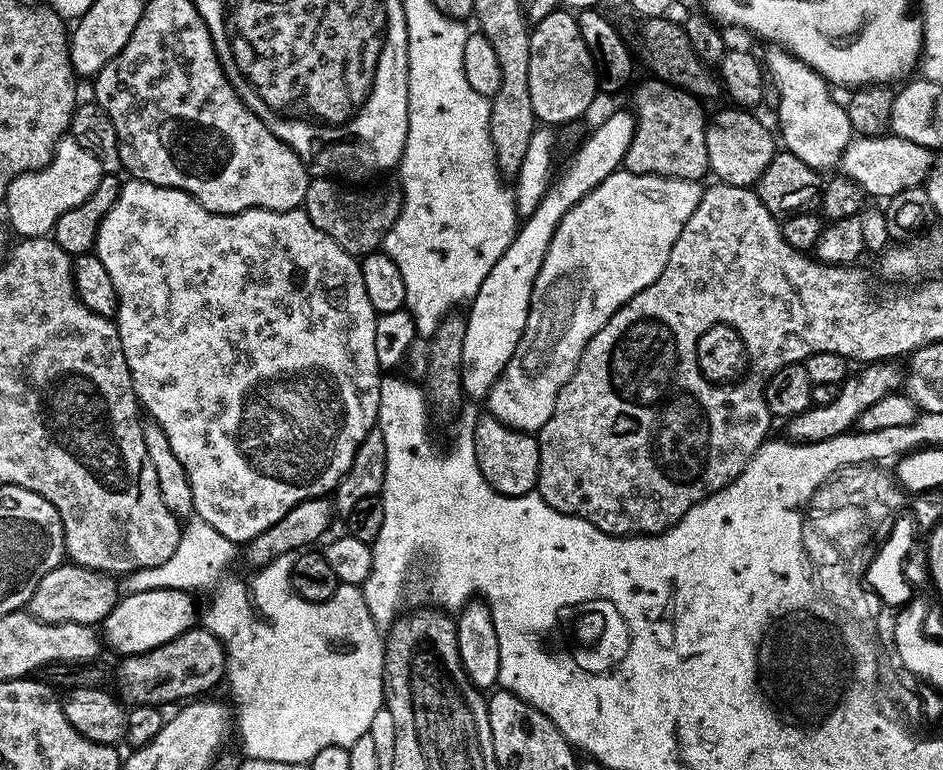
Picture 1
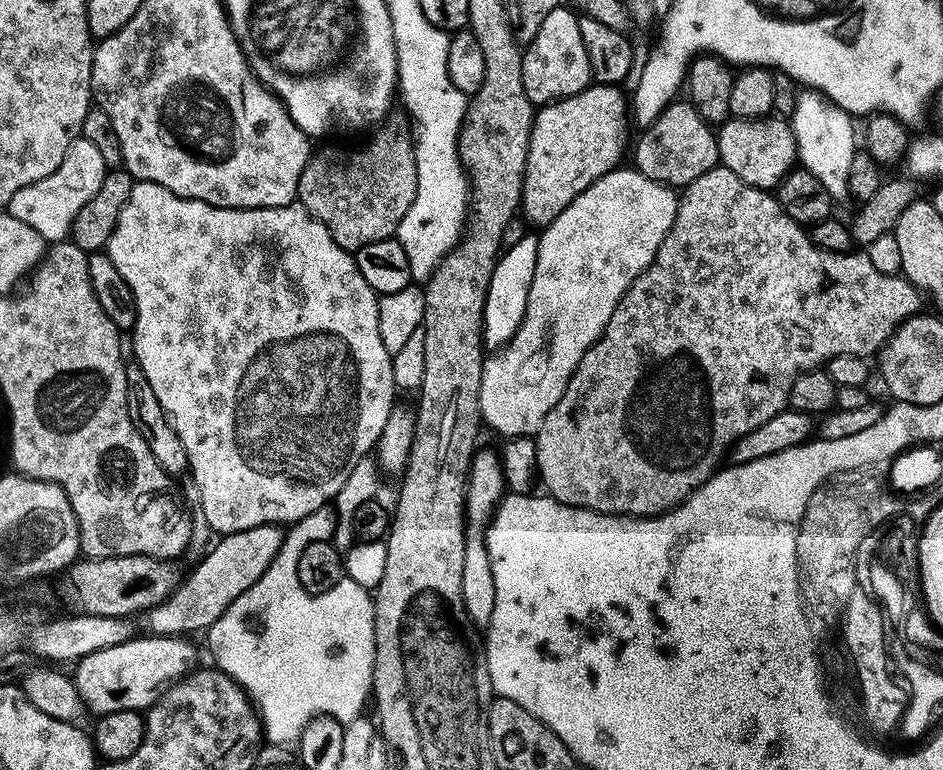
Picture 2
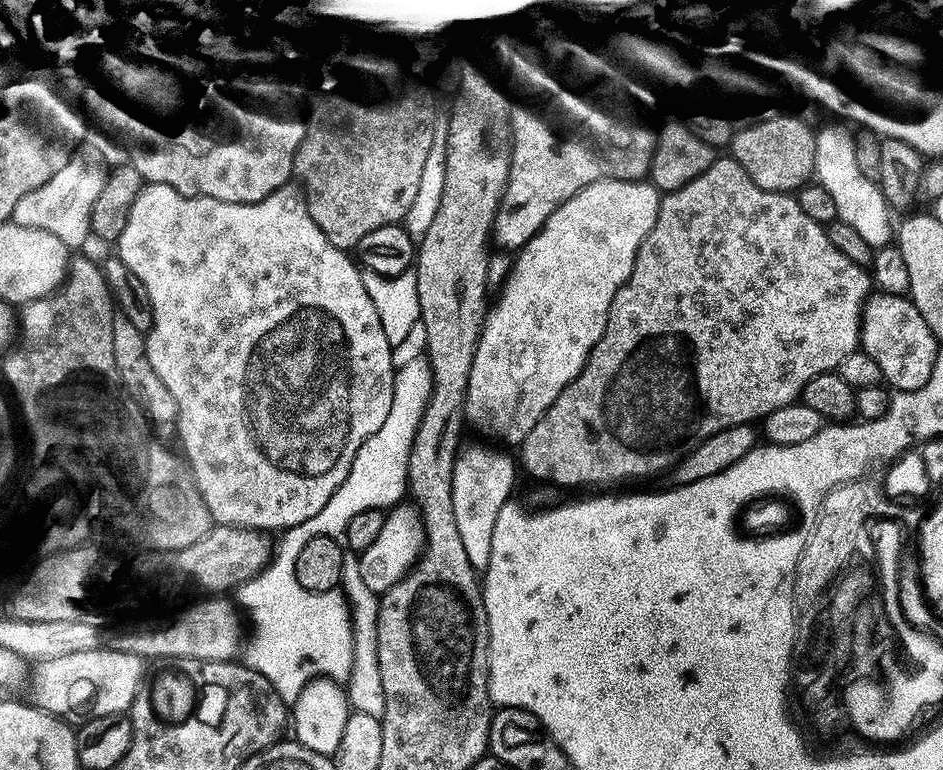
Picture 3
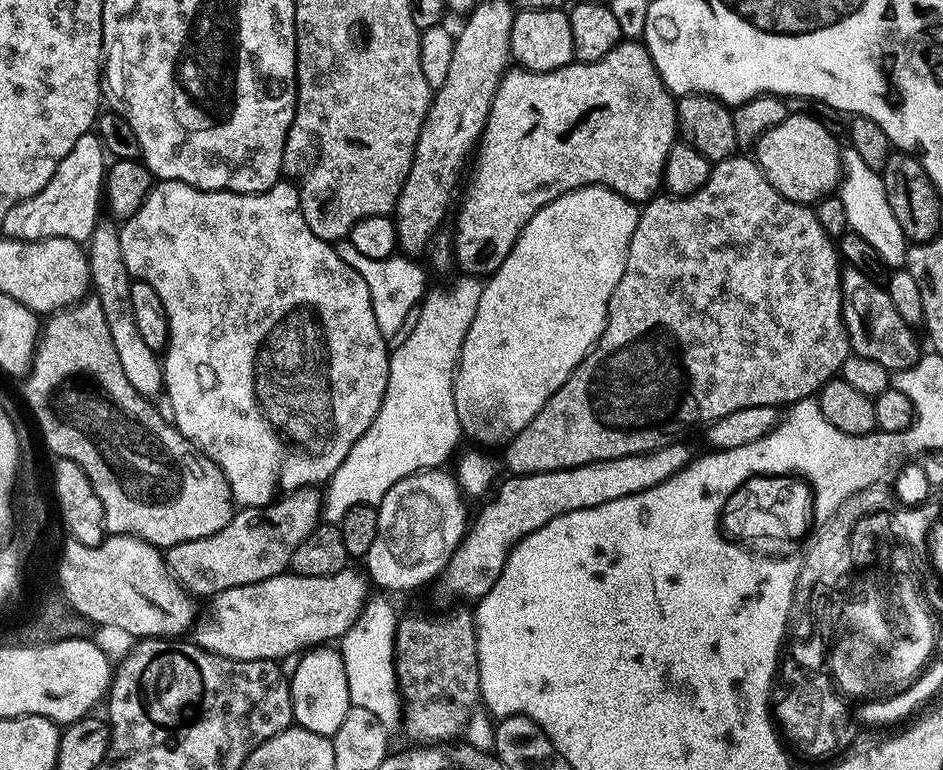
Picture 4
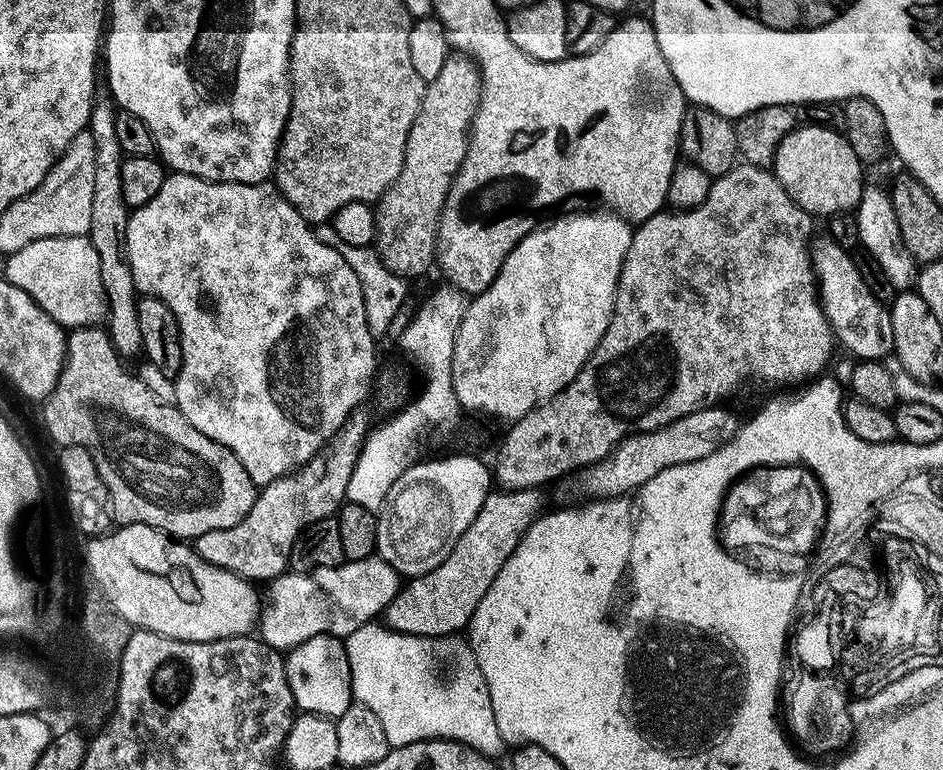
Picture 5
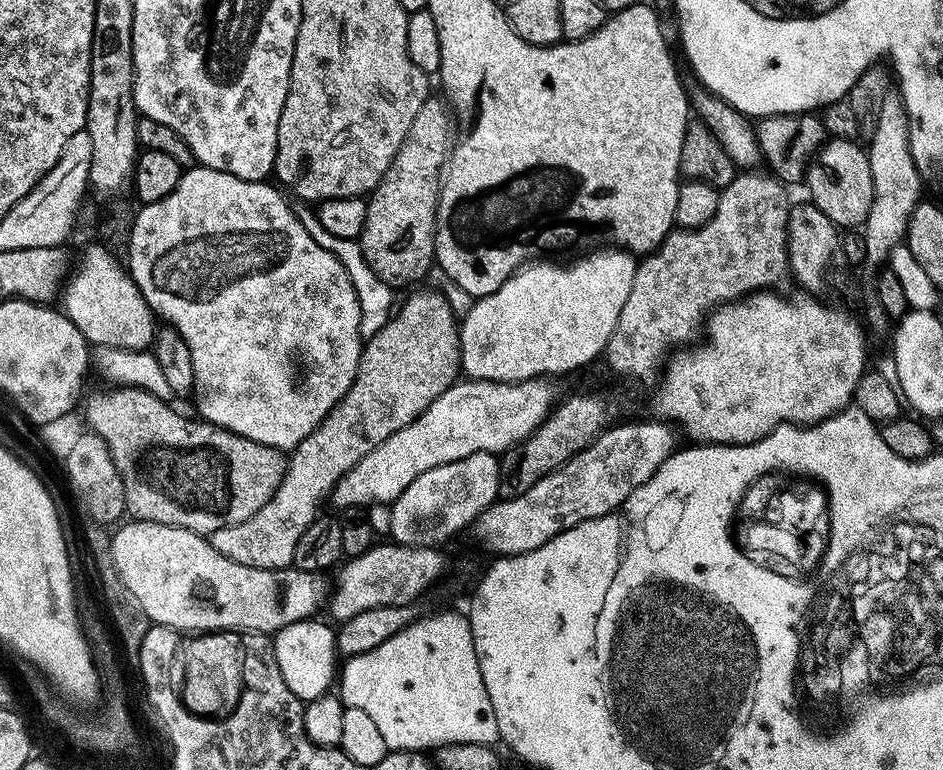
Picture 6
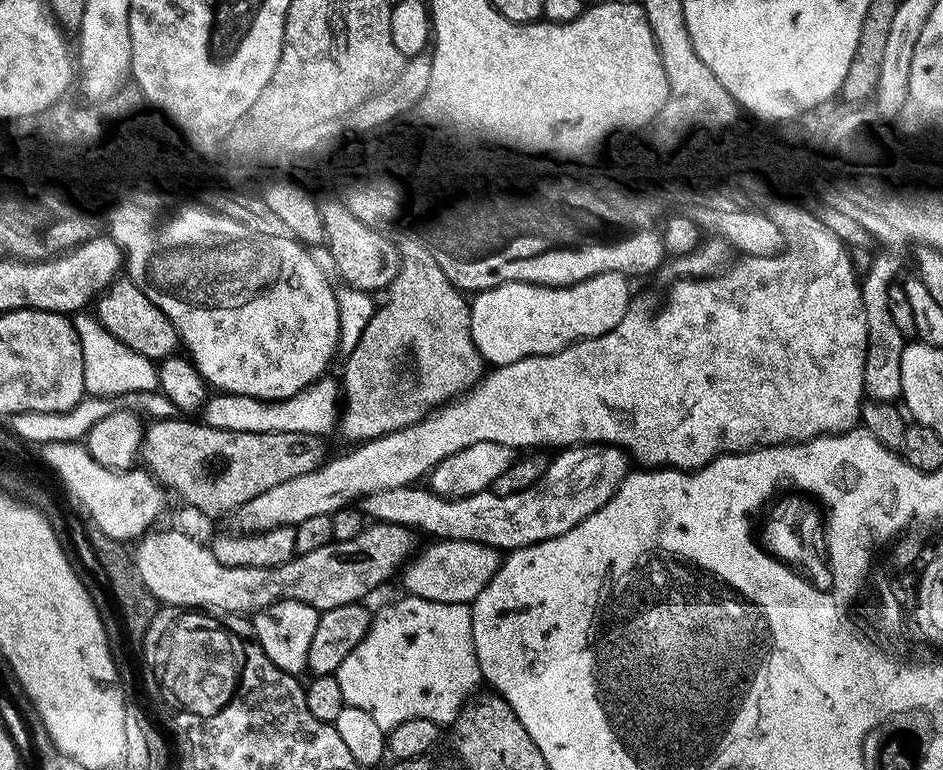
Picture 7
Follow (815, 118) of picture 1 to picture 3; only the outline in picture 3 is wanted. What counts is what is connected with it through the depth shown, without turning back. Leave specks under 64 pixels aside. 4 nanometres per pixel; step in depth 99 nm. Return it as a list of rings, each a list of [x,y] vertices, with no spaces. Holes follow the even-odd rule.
[[[844,128],[824,132],[820,150],[822,184],[830,190],[830,194],[834,194],[841,221],[854,226],[854,230],[858,230],[858,234],[862,234],[862,238],[866,238],[866,242],[870,242],[870,246],[874,246],[882,254],[899,249],[902,222],[896,217],[894,210],[890,210],[890,202],[880,189],[879,179],[862,170],[862,164],[858,162],[858,154],[854,150],[852,132]]]

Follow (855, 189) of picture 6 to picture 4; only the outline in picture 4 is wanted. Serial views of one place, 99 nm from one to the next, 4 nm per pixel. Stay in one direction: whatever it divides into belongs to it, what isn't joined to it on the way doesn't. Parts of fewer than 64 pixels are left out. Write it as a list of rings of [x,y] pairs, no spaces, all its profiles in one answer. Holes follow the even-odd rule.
[[[789,114],[786,122],[778,122],[774,130],[766,130],[754,149],[754,159],[764,176],[788,200],[805,206],[831,196],[840,187],[842,179],[842,148],[836,145],[832,132],[812,116]]]

